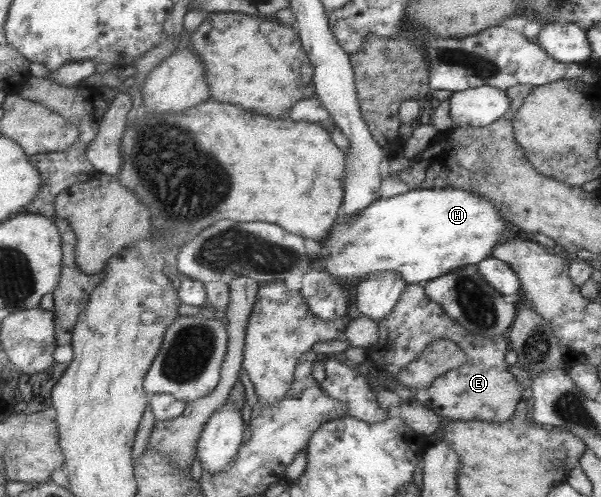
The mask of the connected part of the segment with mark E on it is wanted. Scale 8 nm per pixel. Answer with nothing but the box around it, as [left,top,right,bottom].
[376,284,519,421]

